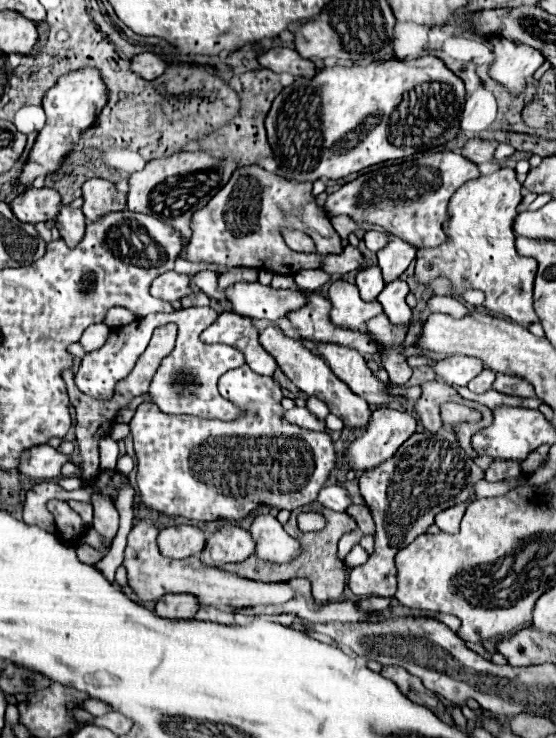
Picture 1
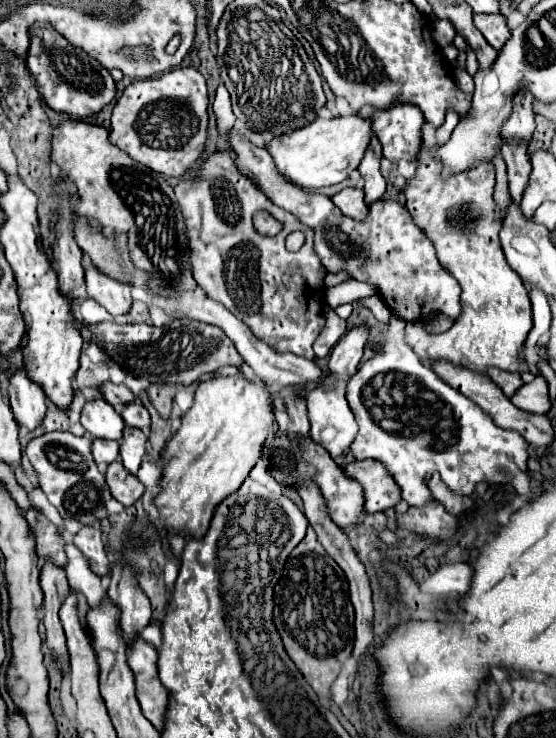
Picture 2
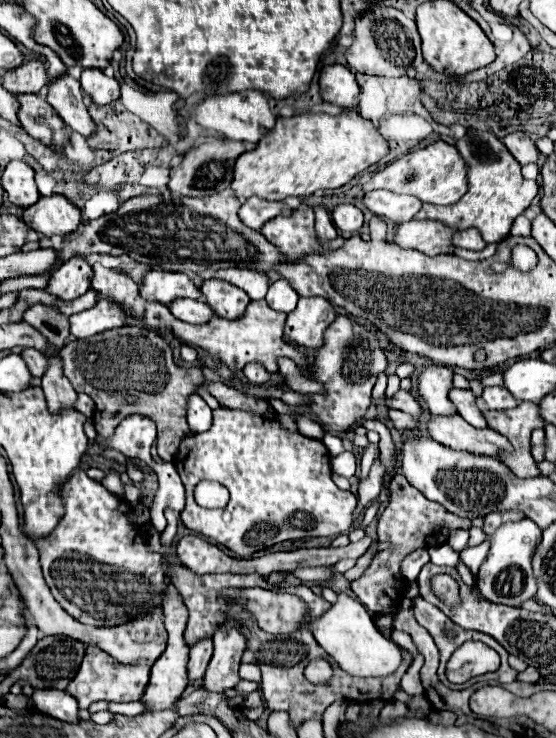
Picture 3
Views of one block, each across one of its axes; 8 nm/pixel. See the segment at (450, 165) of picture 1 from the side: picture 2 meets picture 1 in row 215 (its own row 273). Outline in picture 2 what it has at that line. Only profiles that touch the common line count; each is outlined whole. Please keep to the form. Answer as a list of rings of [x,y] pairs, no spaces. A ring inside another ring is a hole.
[[[232,130],[230,146],[238,156],[238,164],[258,178],[264,194],[314,230],[314,250],[330,274],[346,272],[350,278],[374,286],[390,312],[406,322],[424,322],[436,312],[448,316],[452,322],[458,320],[462,312],[460,284],[438,264],[434,244],[414,224],[404,204],[390,198],[376,200],[376,204],[370,204],[364,220],[354,220],[344,216],[328,196],[304,192],[286,182],[274,168],[272,156],[264,148],[250,144],[240,132]]]

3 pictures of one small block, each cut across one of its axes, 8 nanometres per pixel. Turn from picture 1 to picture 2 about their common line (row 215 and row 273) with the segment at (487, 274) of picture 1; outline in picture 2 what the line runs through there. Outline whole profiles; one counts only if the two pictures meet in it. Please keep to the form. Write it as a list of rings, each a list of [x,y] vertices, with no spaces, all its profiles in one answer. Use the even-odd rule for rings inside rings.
[[[422,144],[420,152],[416,158],[418,170],[406,182],[406,208],[434,242],[442,268],[462,286],[462,316],[452,330],[441,334],[428,333],[422,322],[406,322],[406,342],[416,350],[422,364],[446,360],[478,374],[486,374],[488,368],[520,374],[520,350],[532,328],[532,304],[520,276],[506,264],[498,240],[502,222],[492,198],[494,166],[480,162],[472,170],[444,176],[442,162],[438,162],[434,150]]]

